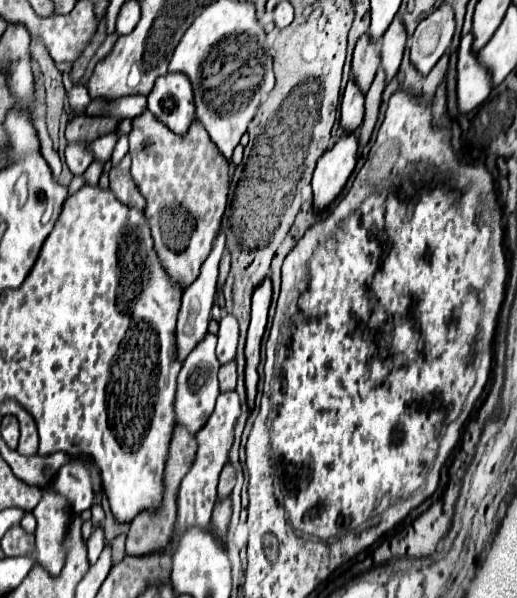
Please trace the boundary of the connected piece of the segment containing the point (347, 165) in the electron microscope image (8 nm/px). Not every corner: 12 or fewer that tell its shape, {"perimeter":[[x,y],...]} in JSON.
{"perimeter":[[344,132],[314,170],[314,206],[326,208],[358,160],[358,134]]}

